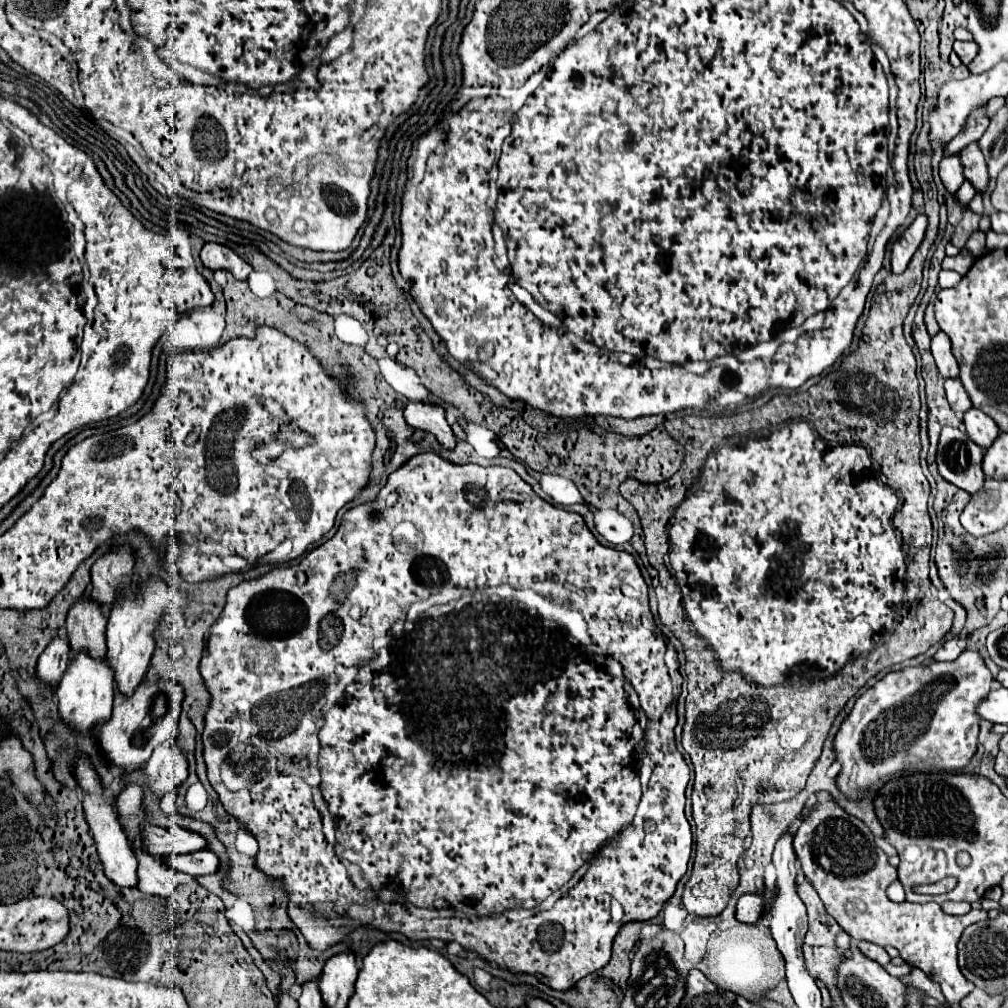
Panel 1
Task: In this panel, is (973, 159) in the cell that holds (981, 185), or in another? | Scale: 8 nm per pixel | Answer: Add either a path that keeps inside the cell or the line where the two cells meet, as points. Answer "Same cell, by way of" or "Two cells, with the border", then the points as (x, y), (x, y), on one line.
Same cell, by way of (980, 170)

